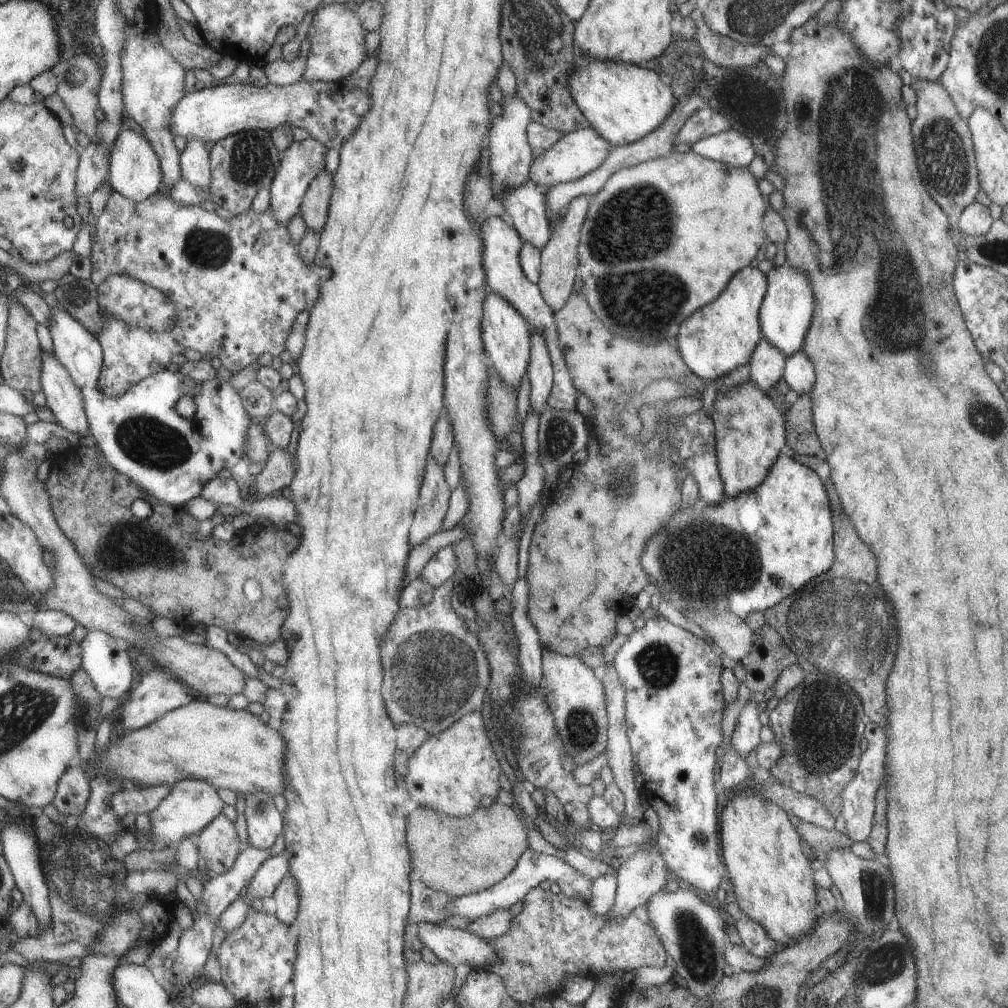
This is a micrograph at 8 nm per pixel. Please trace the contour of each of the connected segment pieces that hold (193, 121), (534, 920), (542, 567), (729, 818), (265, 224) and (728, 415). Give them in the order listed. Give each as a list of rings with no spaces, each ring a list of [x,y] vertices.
[[[347,78],[331,82],[300,79],[288,85],[274,85],[268,82],[260,87],[253,86],[249,82],[213,84],[213,86],[205,86],[198,91],[185,94],[172,109],[168,123],[173,136],[179,135],[186,140],[196,138],[203,142],[219,141],[226,136],[249,129],[272,131],[279,125],[289,125],[293,128],[303,128],[309,137],[318,140],[327,149],[334,149],[339,148],[343,141],[351,138],[354,130],[362,122],[363,116],[370,110],[371,104],[370,94],[352,85]]]
[[[539,885],[530,888],[522,898],[521,911],[511,919],[510,927],[505,934],[489,939],[495,949],[497,960],[481,967],[487,972],[499,975],[506,987],[507,994],[519,1004],[531,1004],[536,997],[545,997],[550,1001],[559,997],[564,981],[570,977],[583,976],[583,950],[585,950],[585,966],[589,972],[597,976],[599,968],[603,974],[613,975],[642,967],[660,969],[665,964],[665,950],[659,942],[653,927],[650,925],[647,907],[636,906],[631,912],[618,919],[609,919],[607,915],[592,915],[590,906],[581,899],[568,897],[555,889],[543,890]]]
[[[578,287],[567,297],[565,304],[554,311],[554,321],[558,345],[569,368],[574,389],[589,399],[592,413],[584,419],[588,434],[585,462],[569,463],[558,474],[558,487],[551,494],[531,532],[525,573],[528,584],[527,616],[539,635],[542,648],[560,655],[579,655],[589,647],[607,646],[616,635],[617,614],[633,608],[633,598],[637,592],[650,587],[639,557],[642,556],[645,541],[681,508],[679,494],[682,479],[677,473],[681,465],[675,458],[658,454],[653,459],[646,459],[644,447],[661,420],[657,405],[672,403],[678,417],[687,416],[687,412],[696,412],[701,408],[701,392],[706,382],[687,368],[671,342],[639,344],[612,333],[596,316]]]
[[[738,789],[727,799],[723,807],[719,821],[719,838],[722,839],[720,845],[727,876],[733,885],[736,902],[744,917],[749,917],[763,926],[768,935],[781,947],[802,937],[817,918],[811,912],[816,902],[815,888],[811,882],[813,872],[809,868],[809,860],[801,854],[799,836],[783,809],[753,791]]]
[[[115,191],[111,198],[107,201],[103,212],[97,218],[96,234],[93,237],[93,252],[90,259],[93,263],[92,281],[97,285],[103,284],[107,277],[112,274],[126,274],[134,279],[143,281],[146,285],[151,285],[159,289],[164,295],[167,295],[176,306],[176,324],[171,330],[164,332],[146,331],[140,328],[129,327],[123,323],[123,320],[116,320],[115,317],[110,317],[106,320],[106,327],[97,338],[101,342],[103,348],[103,370],[99,374],[97,386],[99,390],[105,393],[105,396],[111,398],[119,398],[123,393],[130,388],[131,385],[137,385],[142,378],[150,374],[157,373],[165,369],[167,364],[171,361],[178,360],[184,350],[195,350],[200,352],[202,356],[209,354],[209,356],[216,356],[219,358],[223,368],[226,368],[232,374],[236,373],[241,368],[248,364],[255,363],[257,356],[262,352],[269,352],[271,356],[278,356],[285,348],[285,341],[292,329],[293,321],[299,312],[304,310],[311,310],[315,306],[319,298],[319,284],[320,281],[328,277],[329,271],[315,263],[308,265],[299,254],[299,242],[294,241],[287,230],[287,222],[279,222],[271,213],[269,208],[265,209],[261,214],[255,218],[252,214],[247,214],[243,218],[232,216],[231,218],[217,218],[215,212],[205,212],[199,205],[184,205],[183,203],[174,202],[171,197],[158,193],[155,191],[150,194],[145,200],[139,202],[132,201],[124,197],[123,193]]]
[[[751,381],[744,382],[725,393],[719,393],[712,402],[709,416],[714,421],[714,437],[718,439],[718,470],[724,484],[724,496],[734,497],[759,486],[767,471],[773,466],[779,450],[785,446],[783,416],[777,412],[767,394]]]

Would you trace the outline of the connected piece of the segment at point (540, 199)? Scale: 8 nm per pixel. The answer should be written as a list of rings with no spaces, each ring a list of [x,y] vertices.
[[[527,179],[522,185],[500,194],[498,201],[504,214],[511,217],[523,243],[540,249],[550,237],[550,228],[545,216],[546,189]]]

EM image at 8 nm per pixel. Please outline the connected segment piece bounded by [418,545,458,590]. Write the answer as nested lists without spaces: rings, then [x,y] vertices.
[[[451,545],[441,547],[420,570],[418,578],[429,584],[435,590],[451,580],[453,572],[457,570],[457,562]]]

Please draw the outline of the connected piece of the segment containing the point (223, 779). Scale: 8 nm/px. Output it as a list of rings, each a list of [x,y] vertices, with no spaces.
[[[196,700],[190,702],[189,705],[180,706],[178,709],[173,709],[165,713],[158,721],[151,725],[147,725],[141,729],[135,729],[131,733],[126,733],[116,743],[111,740],[106,752],[101,754],[98,761],[99,770],[95,776],[106,776],[110,781],[113,779],[121,779],[125,786],[131,784],[139,787],[154,787],[158,784],[168,784],[173,786],[178,780],[184,778],[203,779],[215,788],[231,789],[234,793],[245,792],[246,794],[257,791],[266,791],[268,794],[282,794],[284,791],[284,755],[286,754],[286,740],[278,730],[268,728],[257,715],[249,713],[247,710],[235,709],[229,707],[217,707],[205,700]]]

